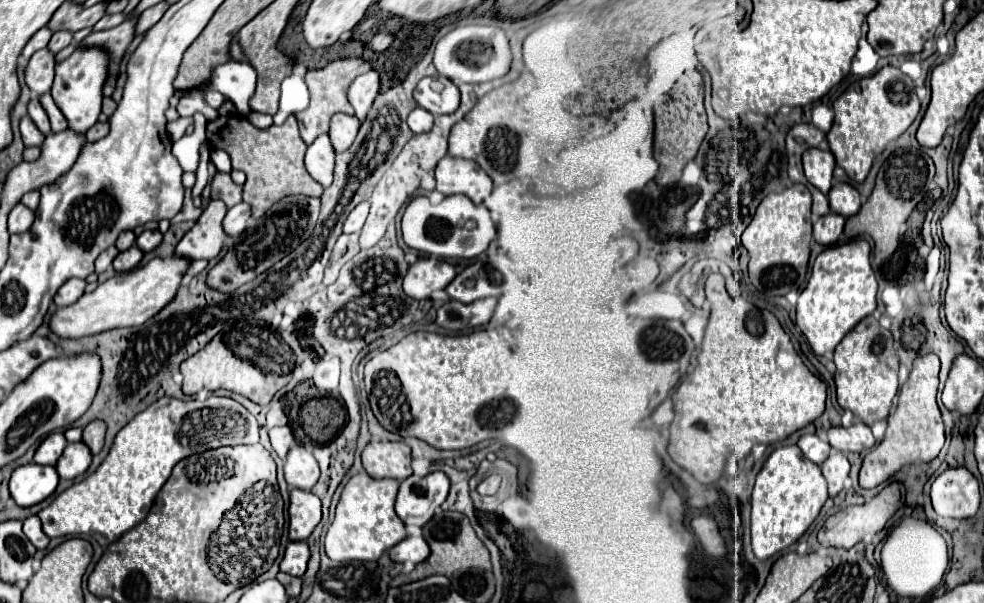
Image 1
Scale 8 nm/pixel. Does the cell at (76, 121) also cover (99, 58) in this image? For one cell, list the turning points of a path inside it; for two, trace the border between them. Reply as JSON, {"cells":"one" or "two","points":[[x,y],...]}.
{"cells":"one","points":[[89,120]]}

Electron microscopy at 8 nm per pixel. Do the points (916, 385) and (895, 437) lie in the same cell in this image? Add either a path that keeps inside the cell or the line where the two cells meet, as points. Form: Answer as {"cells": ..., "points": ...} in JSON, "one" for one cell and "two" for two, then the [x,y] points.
{"cells":"one","points":[[902,411]]}

